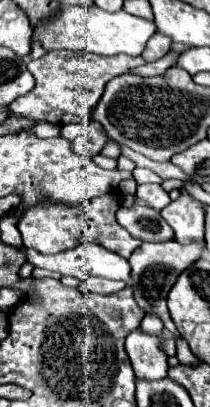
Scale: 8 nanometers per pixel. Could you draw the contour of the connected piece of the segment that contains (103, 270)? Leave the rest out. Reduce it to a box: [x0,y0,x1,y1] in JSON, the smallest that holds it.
[27,243,131,281]

